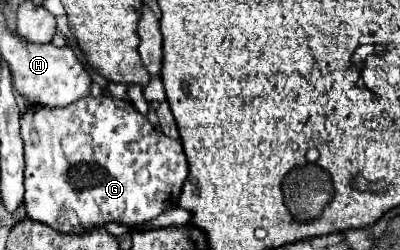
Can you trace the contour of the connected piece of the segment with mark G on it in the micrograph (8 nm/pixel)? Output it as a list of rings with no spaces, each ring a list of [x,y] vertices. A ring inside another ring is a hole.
[[[88,96],[64,108],[34,104],[24,110],[20,124],[26,156],[24,204],[28,218],[44,222],[60,232],[82,232],[86,228],[104,226],[106,222],[134,228],[154,220],[164,210],[178,206],[182,184],[188,176],[182,144],[156,130],[128,100]]]

